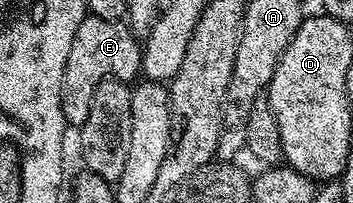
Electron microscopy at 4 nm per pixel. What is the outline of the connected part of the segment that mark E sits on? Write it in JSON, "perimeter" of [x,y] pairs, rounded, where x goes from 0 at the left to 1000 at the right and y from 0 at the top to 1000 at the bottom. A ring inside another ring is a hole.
{"perimeter":[[[266,79],[238,89],[229,138],[218,138],[218,177],[207,177],[207,236],[195,236],[195,296],[184,315],[173,493],[181,606],[193,626],[235,626],[241,591],[252,591],[252,527],[263,512],[263,453],[275,414],[300,384],[380,409],[397,379],[402,335],[405,236],[397,192],[357,103],[323,108]]]}

